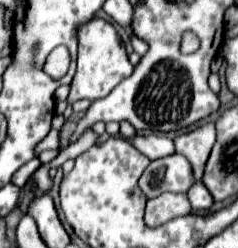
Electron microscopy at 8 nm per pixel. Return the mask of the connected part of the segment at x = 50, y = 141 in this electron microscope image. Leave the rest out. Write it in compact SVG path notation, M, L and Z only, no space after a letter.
M51 130L37 146L35 146L35 156L39 156L45 150L57 150L59 148L59 130Z

